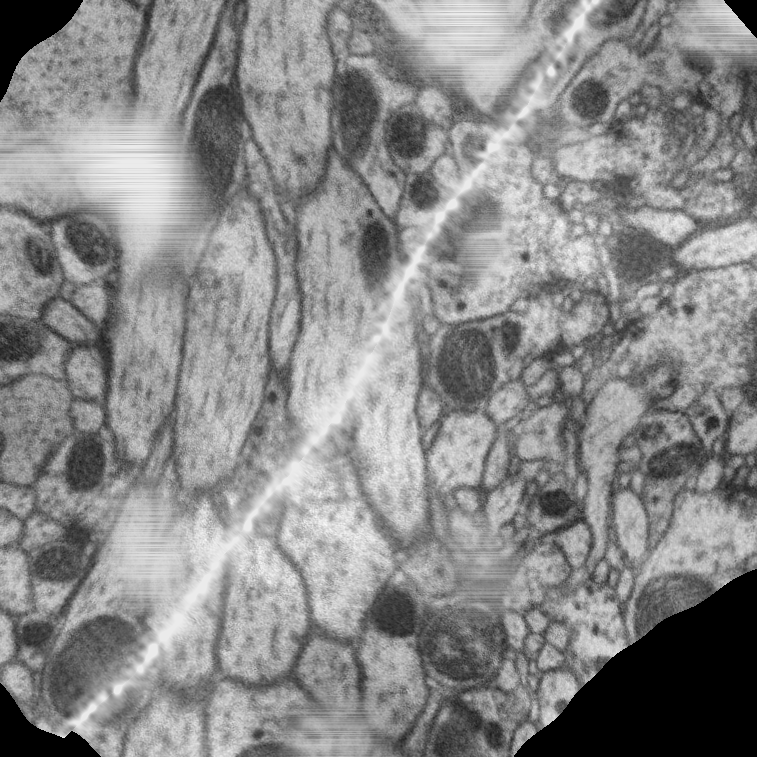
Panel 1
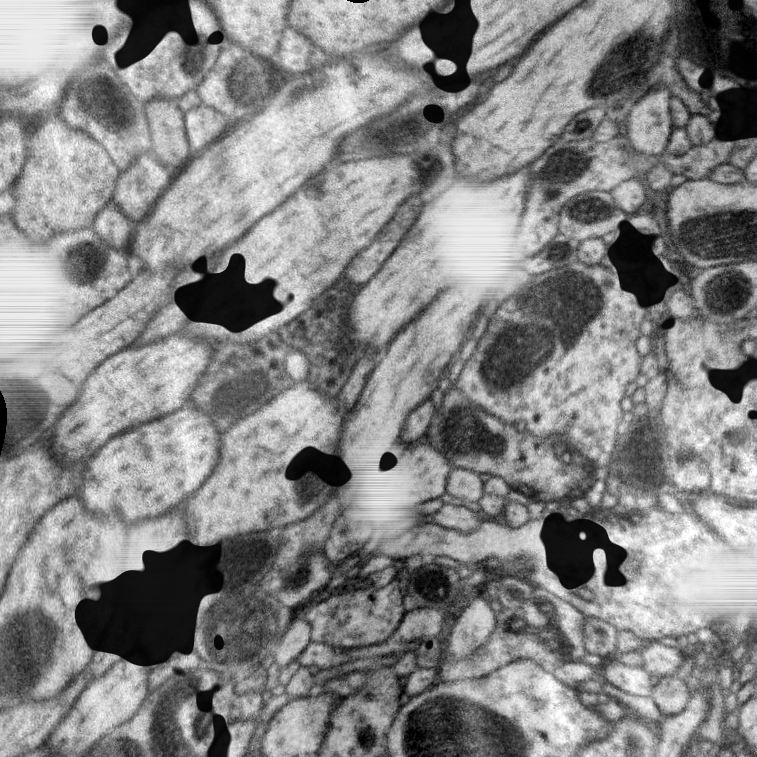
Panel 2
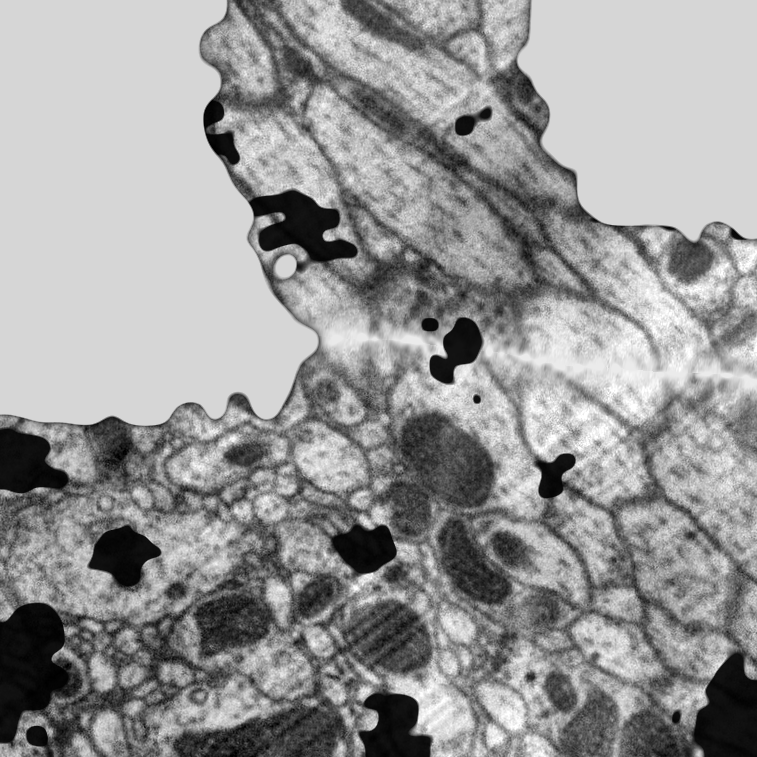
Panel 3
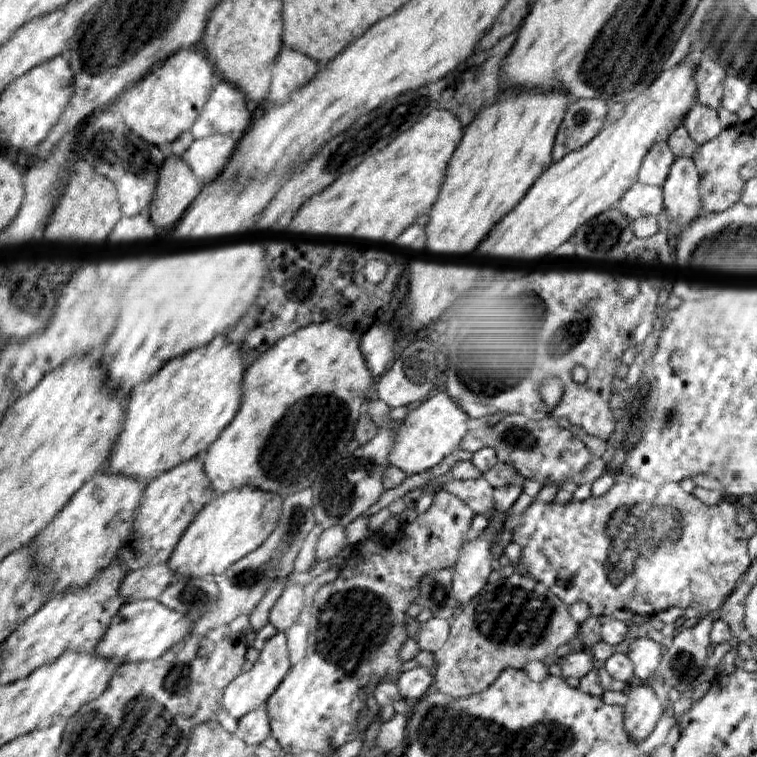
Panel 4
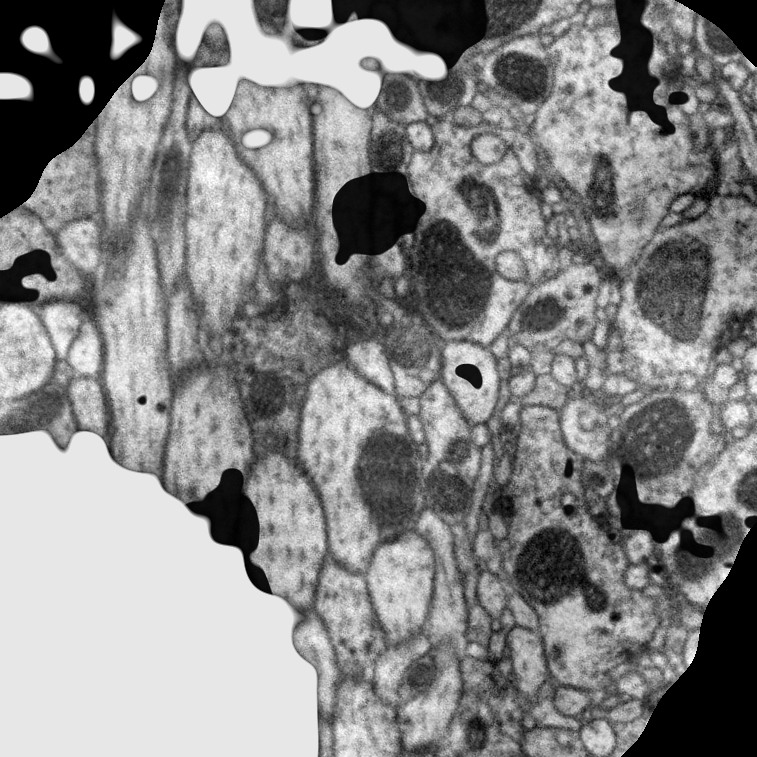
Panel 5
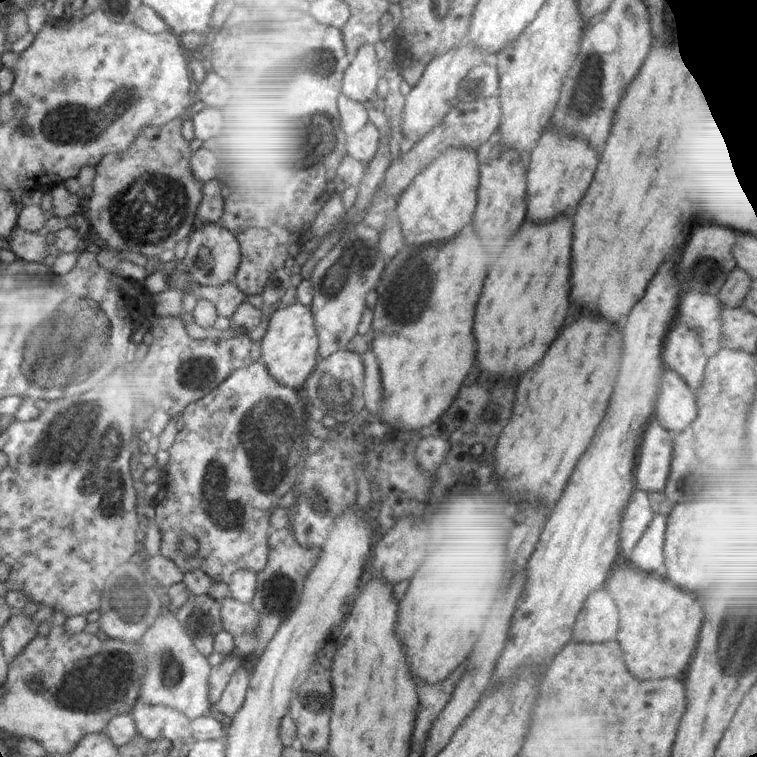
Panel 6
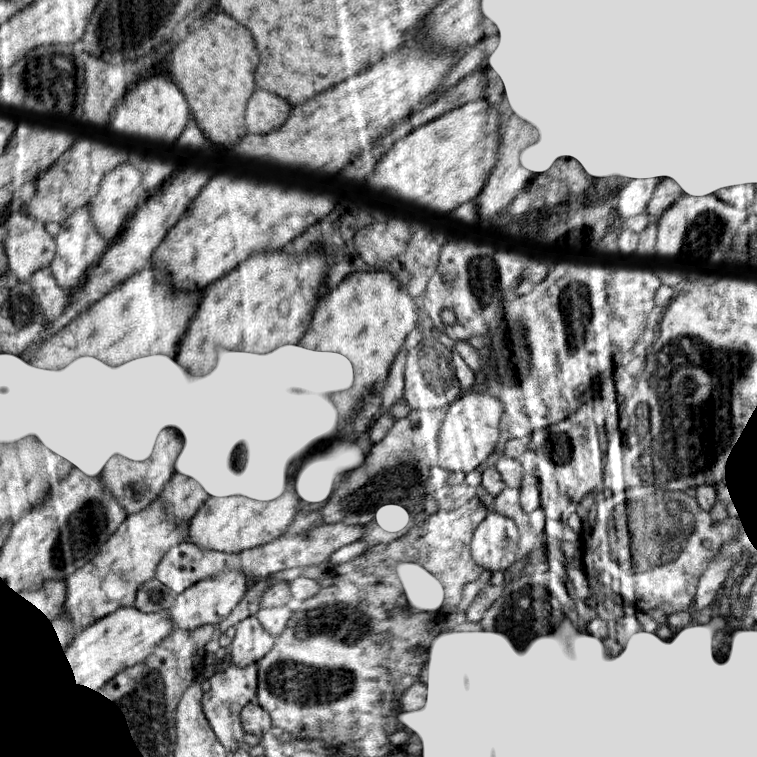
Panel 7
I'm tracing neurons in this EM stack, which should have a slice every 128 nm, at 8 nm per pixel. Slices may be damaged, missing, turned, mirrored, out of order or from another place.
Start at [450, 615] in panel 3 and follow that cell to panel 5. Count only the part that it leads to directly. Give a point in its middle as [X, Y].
[492, 593]

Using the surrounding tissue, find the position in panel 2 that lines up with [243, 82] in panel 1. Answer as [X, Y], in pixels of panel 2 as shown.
[474, 115]

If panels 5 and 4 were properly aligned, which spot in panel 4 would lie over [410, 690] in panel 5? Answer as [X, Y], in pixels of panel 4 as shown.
[161, 595]

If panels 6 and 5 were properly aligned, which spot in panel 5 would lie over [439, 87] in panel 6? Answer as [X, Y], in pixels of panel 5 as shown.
[441, 669]

